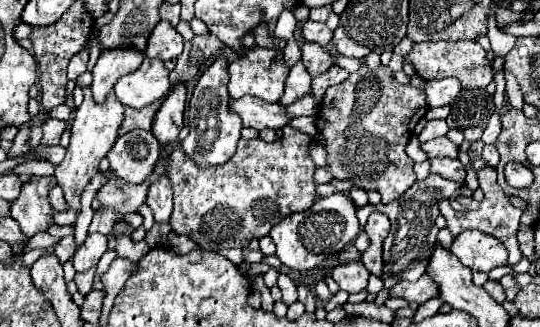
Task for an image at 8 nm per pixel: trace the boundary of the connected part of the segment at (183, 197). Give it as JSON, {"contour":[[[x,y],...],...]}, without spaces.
{"contour":[[[285,126],[283,138],[271,144],[253,138],[239,140],[237,152],[225,166],[211,166],[201,170],[177,146],[165,164],[175,192],[175,206],[171,214],[171,228],[175,222],[177,234],[189,236],[203,250],[245,248],[253,238],[263,238],[281,222],[281,218],[307,210],[317,200],[317,184],[313,180],[315,162],[309,156],[311,136]]]}

